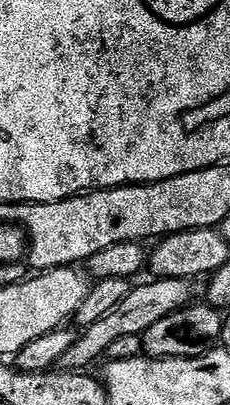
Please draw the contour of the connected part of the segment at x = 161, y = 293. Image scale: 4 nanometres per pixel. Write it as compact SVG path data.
M148 279L145 285L137 284L126 300L121 303L106 319L94 323L90 328L83 330L79 334L74 347L62 355L59 368L64 371L88 371L92 364L99 357L103 358L107 354L109 347L117 339L123 339L126 335L143 335L147 329L154 327L158 319L166 319L166 315L174 315L180 309L187 309L193 304L196 293L195 284L186 279Z

